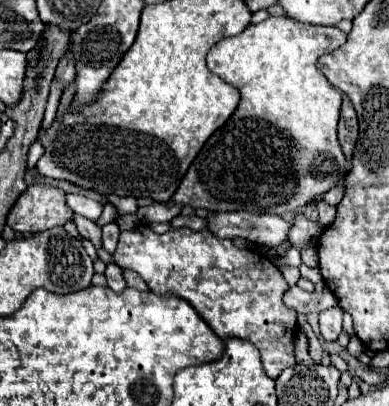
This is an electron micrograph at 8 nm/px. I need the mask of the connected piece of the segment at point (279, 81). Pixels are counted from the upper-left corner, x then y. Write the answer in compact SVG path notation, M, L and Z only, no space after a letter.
M269 16L267 20L259 22L259 24L251 24L247 26L241 34L237 36L229 36L229 38L223 38L221 42L217 42L209 54L207 54L207 66L217 74L221 76L225 82L233 84L235 88L239 88L241 92L241 102L237 106L237 110L233 112L233 116L225 122L223 128L219 128L209 140L207 144L201 148L201 152L197 154L197 158L193 160L191 168L187 170L185 178L181 180L177 192L171 196L171 200L167 202L167 206L193 206L193 208L207 208L207 210L213 210L213 212L233 212L233 210L245 210L245 212L263 212L263 214L287 214L287 212L295 212L297 208L301 206L307 206L315 200L319 200L321 194L333 190L333 188L347 188L347 160L345 160L345 154L341 150L341 144L339 144L339 138L337 138L337 124L339 124L339 112L341 112L341 98L343 94L317 70L317 58L327 54L327 52L333 52L337 50L339 46L343 46L347 40L347 34L343 30L339 30L337 26L313 26L313 24L301 24L289 16Z

